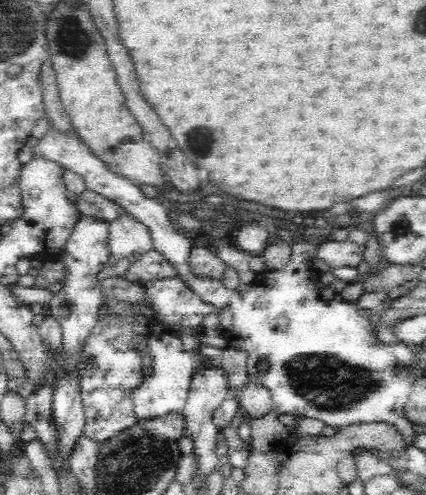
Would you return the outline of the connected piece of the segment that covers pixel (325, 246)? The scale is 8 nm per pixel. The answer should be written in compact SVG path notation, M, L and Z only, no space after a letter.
M346 239L344 241L328 240L319 247L317 257L332 267L357 267L363 261L364 246Z

